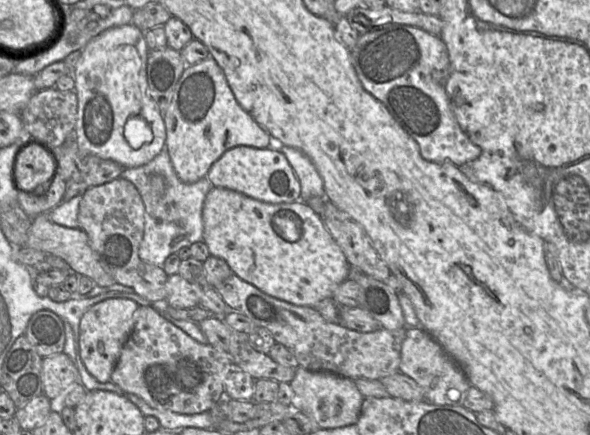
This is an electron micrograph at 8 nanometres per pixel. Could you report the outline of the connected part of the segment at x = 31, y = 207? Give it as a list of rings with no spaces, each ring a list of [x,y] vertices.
[[[58,175],[53,178],[52,184],[45,195],[35,195],[34,193],[18,191],[18,203],[24,212],[30,217],[47,213],[61,203],[66,191],[66,182]]]

